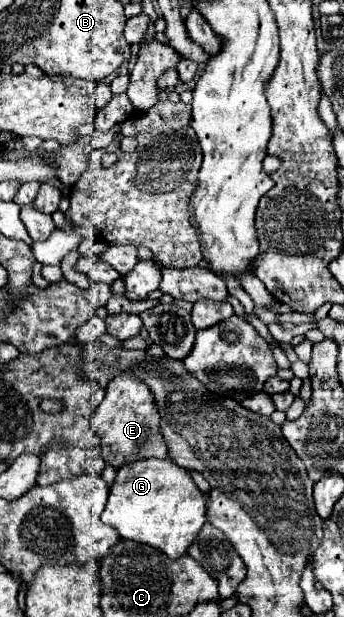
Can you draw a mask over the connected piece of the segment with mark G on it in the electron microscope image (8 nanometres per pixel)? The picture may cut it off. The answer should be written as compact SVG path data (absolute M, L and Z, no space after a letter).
M171 459L135 461L117 471L101 521L115 527L123 539L151 545L167 553L169 559L179 559L205 523L205 495L193 483L189 471Z

